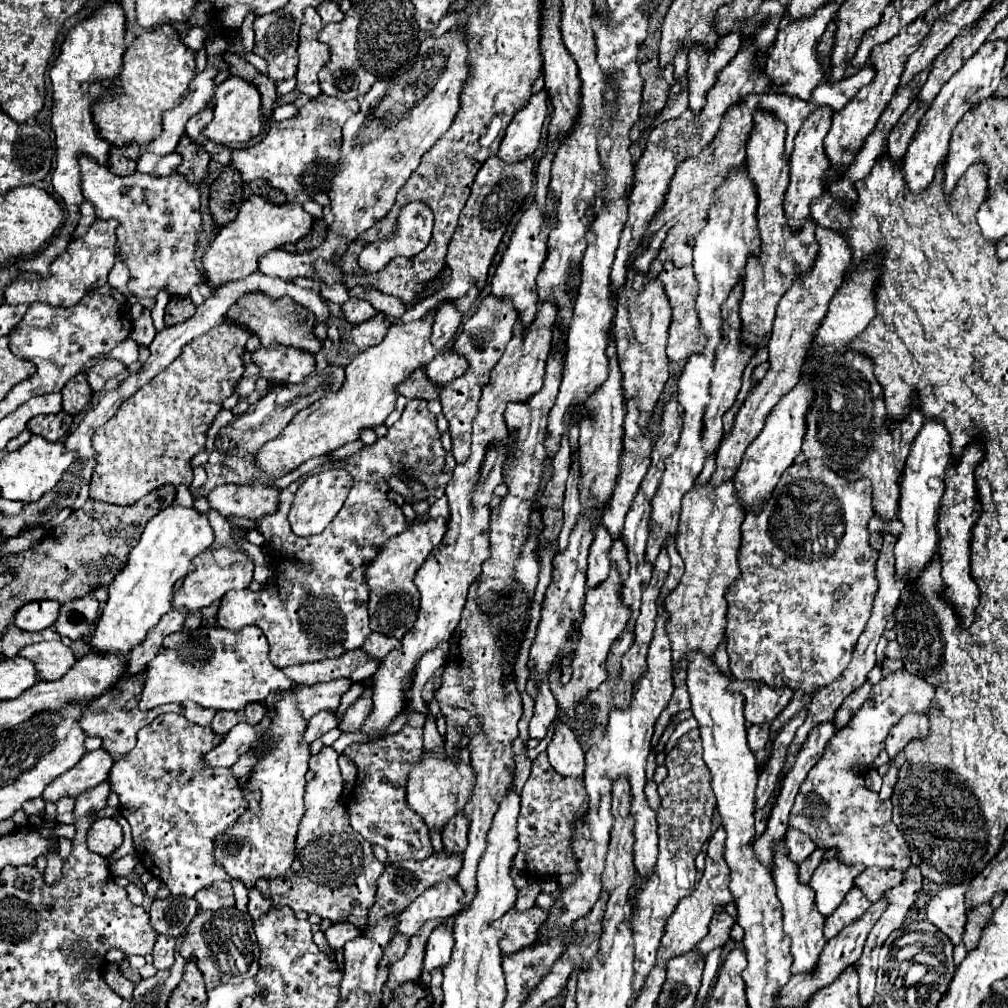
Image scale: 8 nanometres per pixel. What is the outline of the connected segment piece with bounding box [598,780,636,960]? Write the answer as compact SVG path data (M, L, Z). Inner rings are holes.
M616 780L614 782L614 790L612 790L612 814L614 814L614 826L610 832L610 844L608 844L608 854L606 854L606 868L602 872L602 886L608 892L608 902L606 902L606 910L604 910L604 918L602 918L602 936L600 936L600 946L598 946L598 958L602 960L602 956L606 956L606 952L610 952L612 946L612 938L618 932L618 924L622 924L622 920L628 918L630 914L630 888L634 886L634 876L636 876L636 868L634 868L634 818L630 816L630 784L626 784L626 780Z

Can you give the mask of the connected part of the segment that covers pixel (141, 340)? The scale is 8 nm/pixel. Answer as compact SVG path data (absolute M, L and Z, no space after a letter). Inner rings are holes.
M144 308L142 316L134 322L134 328L130 332L130 338L136 344L148 346L154 340L154 334L156 334L156 328L154 328L154 322L152 322L152 316L150 316L150 308Z

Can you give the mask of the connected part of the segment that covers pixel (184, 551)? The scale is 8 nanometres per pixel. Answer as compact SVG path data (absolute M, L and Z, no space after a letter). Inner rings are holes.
M168 506L162 512L158 512L144 528L138 544L130 550L130 556L118 576L114 576L112 584L108 584L108 600L106 606L96 622L94 632L86 638L90 648L100 654L122 654L128 656L128 652L142 644L146 638L146 632L154 628L160 618L172 610L172 588L178 578L184 578L192 568L192 558L206 552L210 544L214 542L214 532L208 524L206 514L198 514L194 508L182 508L182 506Z

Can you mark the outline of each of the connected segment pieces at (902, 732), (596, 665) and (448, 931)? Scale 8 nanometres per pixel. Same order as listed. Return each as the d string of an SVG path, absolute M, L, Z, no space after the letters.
M910 714L904 716L898 724L894 724L894 728L890 728L890 736L886 738L886 752L888 756L894 760L894 756L904 750L904 746L916 738L924 738L928 736L930 728L928 728L928 718L926 714L918 716L918 714Z
M612 566L610 576L598 586L586 592L586 602L582 606L582 618L578 620L578 646L574 650L574 658L570 662L570 670L572 670L572 678L570 682L562 684L560 682L560 664L554 664L554 672L548 676L550 682L550 690L554 694L554 698L558 700L558 708L564 710L566 718L576 718L576 708L578 704L582 704L582 700L588 698L590 692L594 692L608 676L606 672L606 656L610 652L612 642L624 632L628 620L630 620L630 608L622 604L622 596L618 594L618 572L616 566Z
M452 918L446 920L446 924L438 926L426 944L426 958L424 958L424 968L422 968L422 980L424 984L430 982L430 972L434 968L446 966L450 962L450 954L452 954L452 946L454 946L454 936L452 936Z

